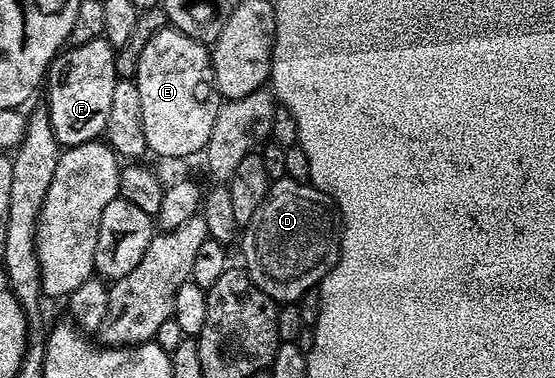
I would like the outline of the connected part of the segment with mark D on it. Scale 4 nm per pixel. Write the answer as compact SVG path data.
M289 178L271 182L266 200L241 228L240 243L241 239L241 262L251 281L279 305L298 303L336 265L342 247L338 206L309 182L297 183Z

